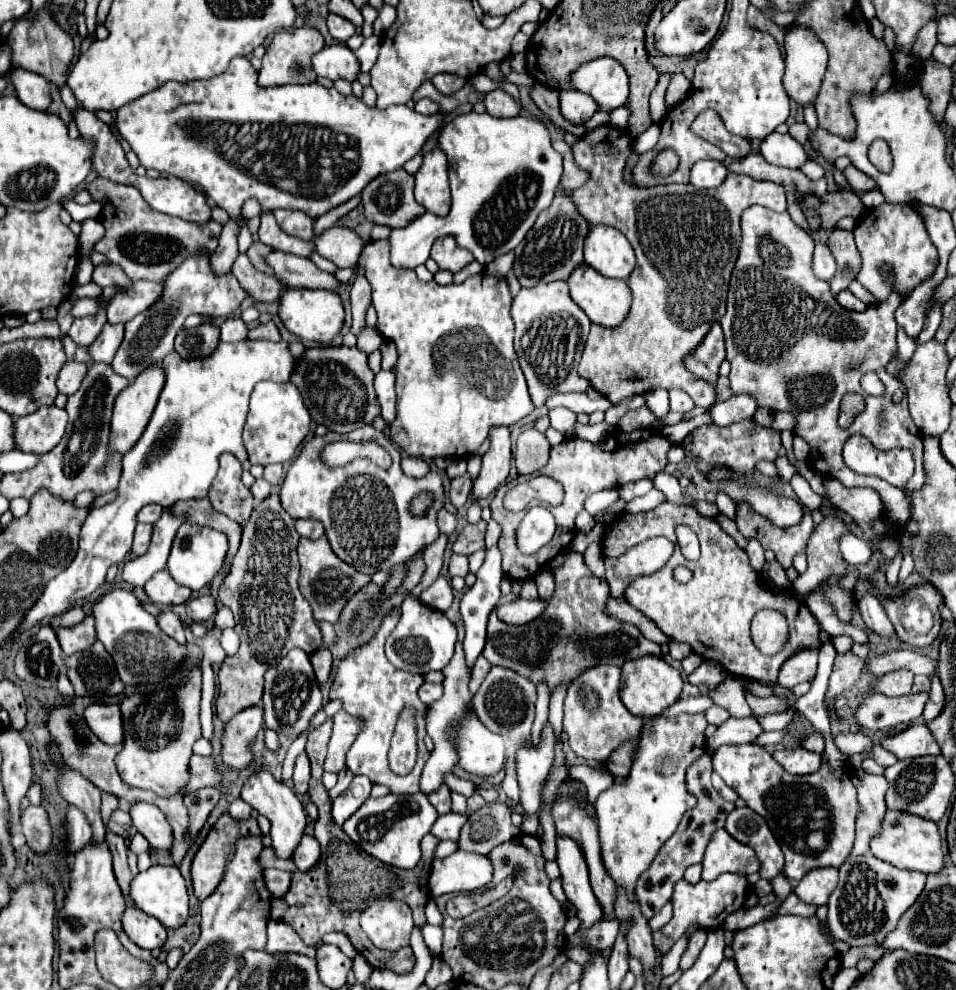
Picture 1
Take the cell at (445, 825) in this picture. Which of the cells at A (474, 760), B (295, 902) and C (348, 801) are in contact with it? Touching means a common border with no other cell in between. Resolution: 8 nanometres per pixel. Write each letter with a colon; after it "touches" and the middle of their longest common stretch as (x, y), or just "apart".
A: apart
B: touches (435, 836)
C: apart

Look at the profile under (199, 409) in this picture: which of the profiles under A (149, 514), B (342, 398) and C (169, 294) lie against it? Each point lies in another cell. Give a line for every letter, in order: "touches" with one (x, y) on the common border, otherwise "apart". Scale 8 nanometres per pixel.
A: touches (144, 506)
B: touches (293, 371)
C: touches (165, 356)

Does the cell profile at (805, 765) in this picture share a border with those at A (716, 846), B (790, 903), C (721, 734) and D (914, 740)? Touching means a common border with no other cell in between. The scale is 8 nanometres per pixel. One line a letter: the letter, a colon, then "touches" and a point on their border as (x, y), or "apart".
A: apart
B: apart
C: apart
D: apart

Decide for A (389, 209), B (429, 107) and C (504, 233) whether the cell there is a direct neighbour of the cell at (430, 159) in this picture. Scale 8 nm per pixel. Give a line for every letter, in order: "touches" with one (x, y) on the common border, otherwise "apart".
A: touches (414, 196)
B: apart
C: touches (448, 185)

